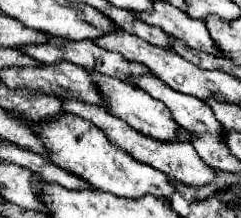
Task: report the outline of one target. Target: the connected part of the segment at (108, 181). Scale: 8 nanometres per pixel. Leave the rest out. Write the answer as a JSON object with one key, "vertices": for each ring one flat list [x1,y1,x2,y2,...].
{"vertices":[[64,115,56,117,54,121,42,121,36,125,36,133,40,133,44,145,48,147,52,155,52,163,58,167,64,167,66,171,78,175,80,179,88,181,94,189,112,193,116,197,128,197,128,199,138,199,144,195,154,195,162,201,170,201,170,197,176,193,174,183,168,179,168,175,158,173,150,165,144,165,120,149,114,149,112,143,106,139,104,131,76,115]]}

